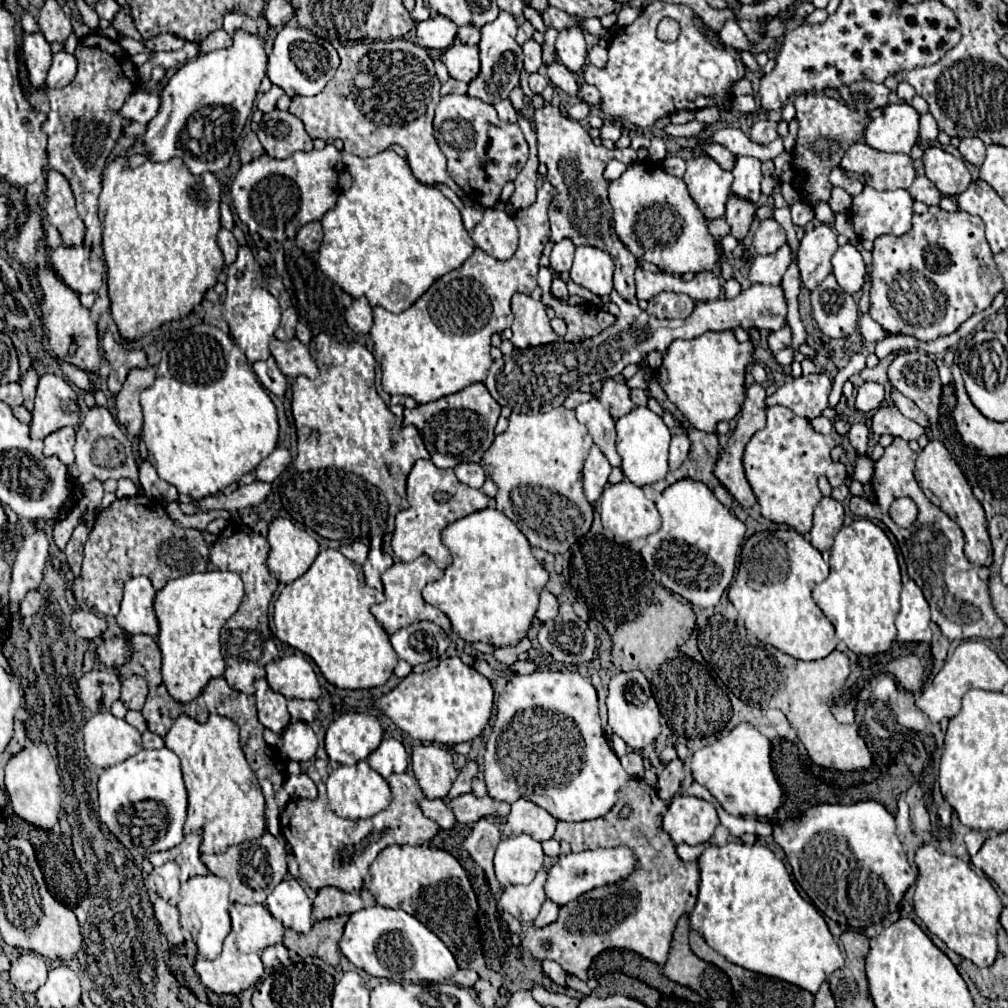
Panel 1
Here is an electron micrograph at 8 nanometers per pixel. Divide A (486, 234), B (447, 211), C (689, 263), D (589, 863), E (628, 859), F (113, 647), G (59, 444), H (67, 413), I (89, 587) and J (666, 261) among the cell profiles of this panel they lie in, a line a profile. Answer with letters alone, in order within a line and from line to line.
A
B
C J
D E
F
G
H
I

